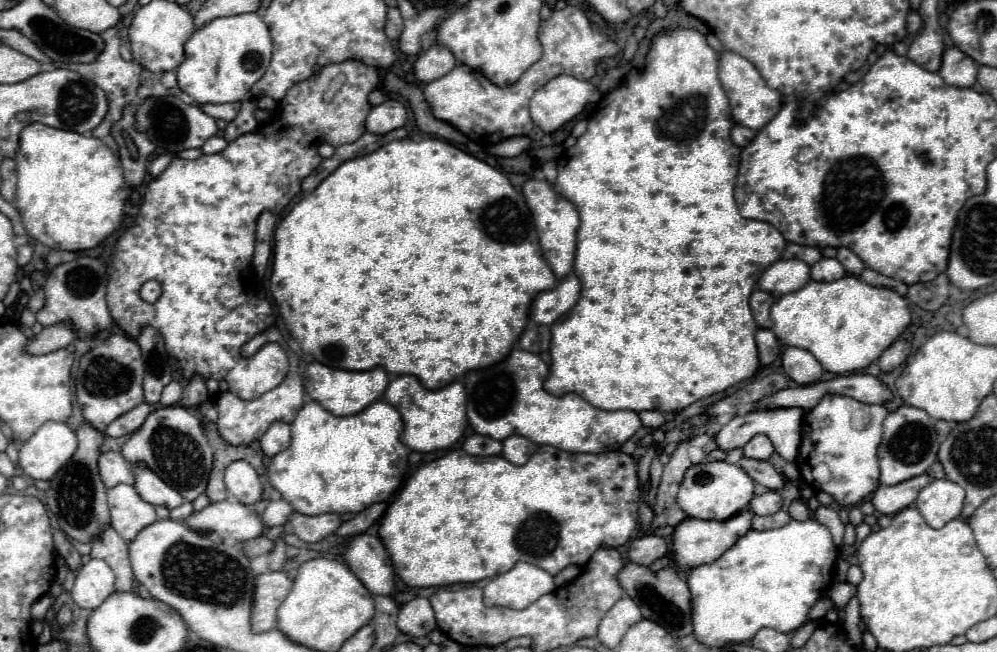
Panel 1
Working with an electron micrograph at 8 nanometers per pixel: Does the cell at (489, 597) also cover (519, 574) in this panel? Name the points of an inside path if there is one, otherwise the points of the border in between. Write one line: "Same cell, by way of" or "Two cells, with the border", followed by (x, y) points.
Same cell, by way of (498, 597), (511, 576)

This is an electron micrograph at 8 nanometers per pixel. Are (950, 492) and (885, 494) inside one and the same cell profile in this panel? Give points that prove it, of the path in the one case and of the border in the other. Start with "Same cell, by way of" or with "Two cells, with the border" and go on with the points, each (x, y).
Two cells, with the border (914, 505), (916, 499), (918, 498), (918, 495), (920, 494), (920, 491), (924, 489), (926, 485), (929, 485), (932, 481), (935, 480)

